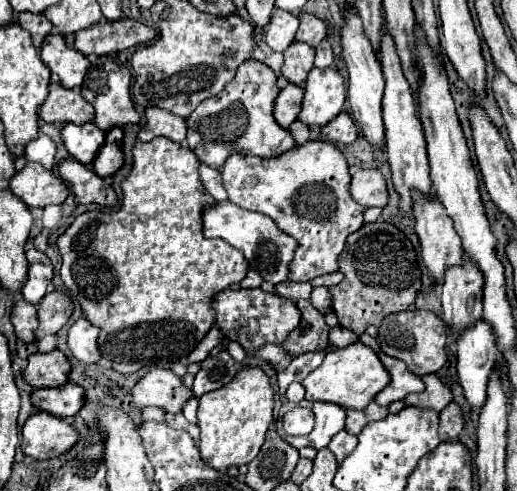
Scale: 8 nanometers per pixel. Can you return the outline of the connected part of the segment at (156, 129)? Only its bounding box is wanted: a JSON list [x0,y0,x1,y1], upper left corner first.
[139,106,187,142]

